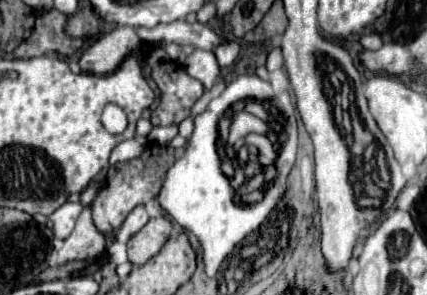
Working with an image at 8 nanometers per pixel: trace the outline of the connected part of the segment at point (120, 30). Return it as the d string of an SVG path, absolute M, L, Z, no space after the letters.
M115 27L111 33L99 37L79 59L79 65L87 73L113 73L119 61L139 47L139 37L133 27Z

